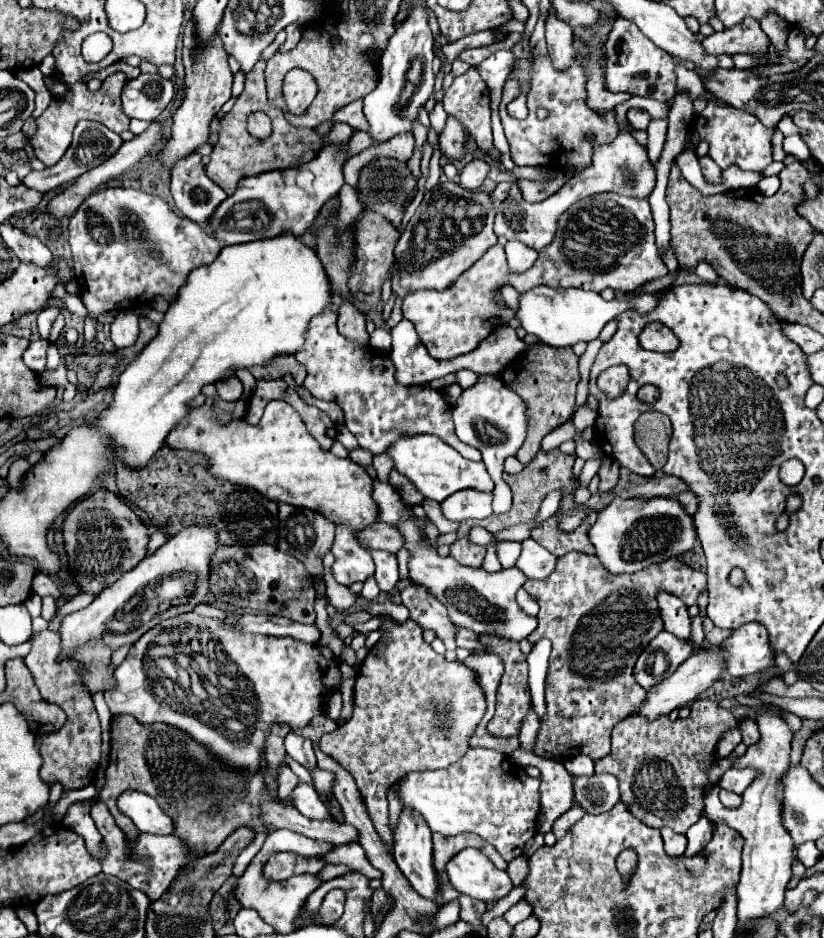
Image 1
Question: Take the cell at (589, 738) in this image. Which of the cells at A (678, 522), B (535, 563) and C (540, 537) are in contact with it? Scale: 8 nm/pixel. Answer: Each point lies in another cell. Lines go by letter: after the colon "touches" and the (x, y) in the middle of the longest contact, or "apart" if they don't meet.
A: touches (636, 570)
B: touches (546, 576)
C: touches (579, 552)

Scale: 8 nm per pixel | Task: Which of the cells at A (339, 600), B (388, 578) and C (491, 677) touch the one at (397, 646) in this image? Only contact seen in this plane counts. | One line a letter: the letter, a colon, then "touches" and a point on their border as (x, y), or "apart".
A: apart
B: apart
C: touches (481, 690)

